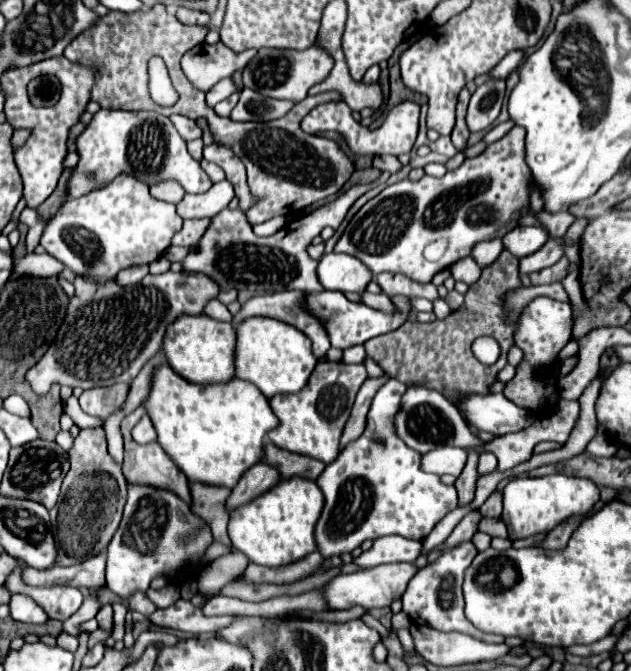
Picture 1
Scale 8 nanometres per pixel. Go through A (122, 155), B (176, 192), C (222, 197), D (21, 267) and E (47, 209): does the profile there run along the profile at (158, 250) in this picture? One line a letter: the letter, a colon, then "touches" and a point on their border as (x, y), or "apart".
A: touches (131, 176)
B: touches (160, 199)
C: touches (178, 214)
D: touches (56, 258)
E: touches (57, 210)

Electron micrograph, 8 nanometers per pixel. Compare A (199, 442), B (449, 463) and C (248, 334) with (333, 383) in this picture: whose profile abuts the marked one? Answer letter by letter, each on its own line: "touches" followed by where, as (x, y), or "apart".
A: touches (275, 416)
B: apart
C: touches (301, 389)

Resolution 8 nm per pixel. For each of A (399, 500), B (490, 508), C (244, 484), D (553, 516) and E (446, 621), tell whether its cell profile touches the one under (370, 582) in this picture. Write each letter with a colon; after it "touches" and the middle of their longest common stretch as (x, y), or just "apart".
A: apart
B: apart
C: apart
D: apart
E: touches (408, 582)

